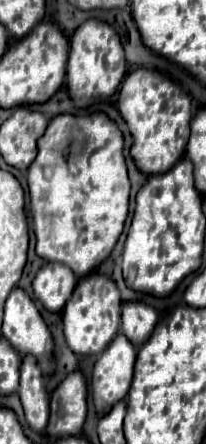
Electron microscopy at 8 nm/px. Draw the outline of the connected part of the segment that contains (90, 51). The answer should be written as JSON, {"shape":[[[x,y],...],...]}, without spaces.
{"shape":[[[85,21],[81,27],[75,29],[71,37],[71,53],[67,63],[67,89],[79,107],[87,107],[91,99],[97,97],[111,97],[123,81],[125,71],[127,63],[123,45],[119,41],[119,35],[107,23]]]}

